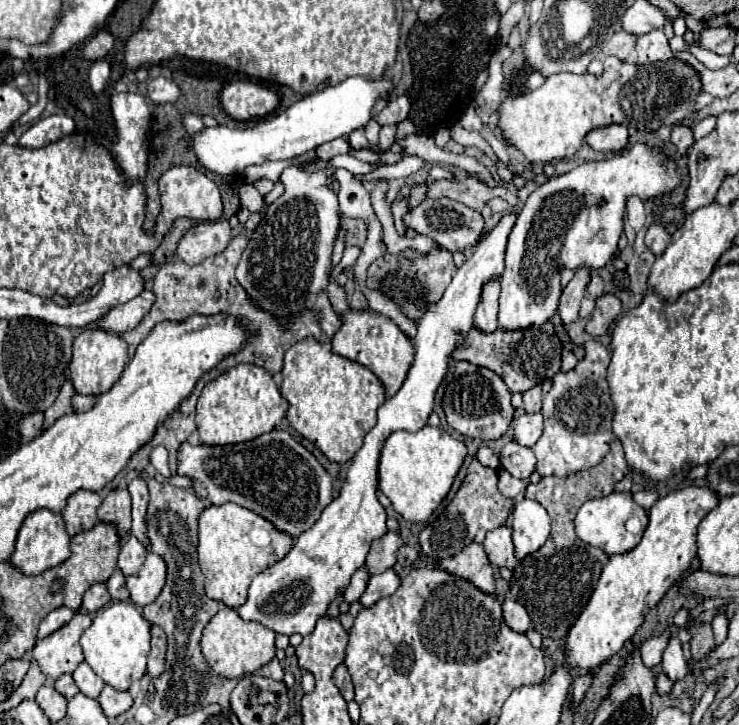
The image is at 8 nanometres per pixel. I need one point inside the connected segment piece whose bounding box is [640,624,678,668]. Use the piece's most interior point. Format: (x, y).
(652, 650)

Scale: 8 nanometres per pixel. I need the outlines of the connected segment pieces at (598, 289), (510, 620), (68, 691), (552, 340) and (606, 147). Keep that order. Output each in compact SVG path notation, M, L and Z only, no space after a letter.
M593 273L591 275L591 281L589 281L589 285L587 285L587 293L591 295L591 297L599 297L599 295L603 295L603 279L597 275L597 273Z
M505 599L503 601L503 621L509 625L509 629L513 629L515 633L525 633L531 625L529 615L525 611L525 607L513 599Z
M61 675L61 677L57 677L57 679L55 679L55 689L57 689L65 699L71 699L71 697L75 697L75 695L79 693L79 689L77 689L77 685L73 683L73 677L71 677L71 675Z
M547 321L545 323L545 331L543 327L529 327L529 329L521 329L521 331L495 331L495 333L481 333L479 329L471 329L465 337L465 343L459 345L453 353L453 359L463 359L463 361L469 361L473 365L481 365L481 367L487 367L491 371L495 371L505 383L507 387L511 389L511 393L525 393L527 389L531 389L533 385L541 385L545 379L553 379L559 369L561 369L561 341L553 329L553 323Z
M609 125L603 129L591 131L585 141L599 153L619 153L627 147L627 127L625 125Z

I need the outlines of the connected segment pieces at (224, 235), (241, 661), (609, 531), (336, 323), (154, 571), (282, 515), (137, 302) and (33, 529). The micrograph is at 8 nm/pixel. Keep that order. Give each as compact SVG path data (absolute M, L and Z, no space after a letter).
M205 221L189 229L177 245L177 257L187 265L197 265L207 257L223 253L231 241L227 221Z
M221 603L221 609L203 629L201 653L217 675L225 679L239 679L243 675L255 673L275 657L275 631L257 621L243 621L235 609Z
M611 493L611 495L603 497L603 499L591 499L591 501L581 505L581 509L577 511L577 517L575 517L575 531L577 531L577 537L581 541L603 549L607 555L627 553L627 551L631 551L633 547L639 545L641 535L643 535L643 529L639 529L637 533L623 529L627 519L633 517L633 515L641 521L643 527L647 527L647 513L645 513L643 507L639 507L631 499L631 493Z
M287 167L281 175L285 193L267 207L263 221L249 233L249 245L237 267L237 281L249 297L263 309L287 321L289 313L315 309L321 317L321 329L333 337L341 327L341 317L331 309L325 295L331 269L331 249L339 229L337 195L327 189L331 175L325 169L307 173L301 167Z
M147 553L147 559L139 573L135 577L125 579L131 595L129 599L139 607L153 603L165 585L165 571L165 561L155 553Z
M277 429L257 439L223 447L189 445L183 441L177 451L177 475L187 475L193 481L193 491L213 505L233 501L263 515L293 537L307 531L333 499L331 475L291 433Z
M143 289L137 297L133 297L131 301L123 303L123 305L117 305L113 307L107 315L103 315L99 321L97 321L97 327L105 329L105 331L111 331L111 333L125 333L125 331L131 331L135 329L141 319L149 313L151 305L153 305L155 297L153 297L153 291L151 289Z
M37 509L25 517L25 521L19 529L15 551L13 551L9 563L25 575L37 575L37 573L43 573L51 567L63 563L65 559L69 559L69 555L71 555L69 535L65 531L65 523L63 523L61 513L53 513L49 509Z

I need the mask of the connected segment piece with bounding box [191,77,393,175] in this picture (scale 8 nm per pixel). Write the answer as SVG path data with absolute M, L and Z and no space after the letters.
M349 77L335 87L327 87L303 97L277 115L265 117L251 129L229 129L225 125L203 127L195 135L191 135L191 149L205 169L219 175L241 175L249 165L299 157L317 149L325 141L347 137L351 131L365 127L371 119L375 101L379 97L385 97L391 87L391 79L387 77L381 77L377 81L369 81L365 77Z

